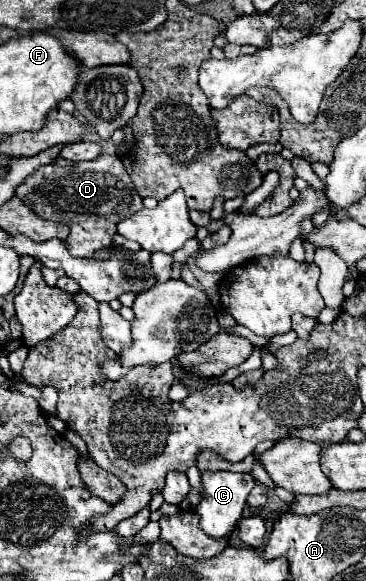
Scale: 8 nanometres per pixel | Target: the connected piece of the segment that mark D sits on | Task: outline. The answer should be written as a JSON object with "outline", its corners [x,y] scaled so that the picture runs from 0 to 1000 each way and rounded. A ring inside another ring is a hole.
{"outline":[[[279,263],[251,277],[219,277],[186,287],[164,287],[153,281],[120,284],[49,318],[44,336],[66,343],[66,349],[77,349],[109,373],[164,380],[191,391],[180,422],[197,439],[251,439],[251,432],[295,425],[322,380],[393,356],[388,339],[366,329],[355,301],[311,263]]]}

